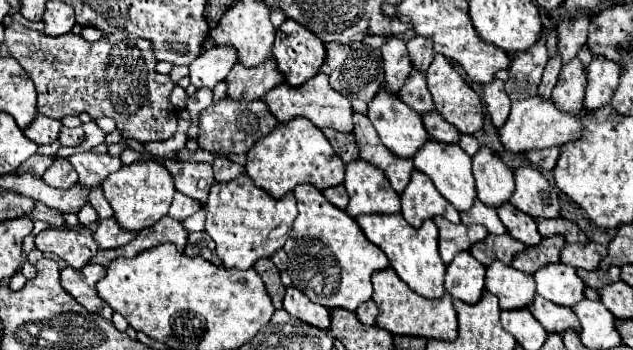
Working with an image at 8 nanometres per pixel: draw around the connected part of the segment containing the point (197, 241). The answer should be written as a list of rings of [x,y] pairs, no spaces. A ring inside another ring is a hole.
[[[191,232],[189,234],[189,246],[185,248],[187,256],[201,256],[213,264],[221,262],[215,254],[215,242],[207,232]]]

